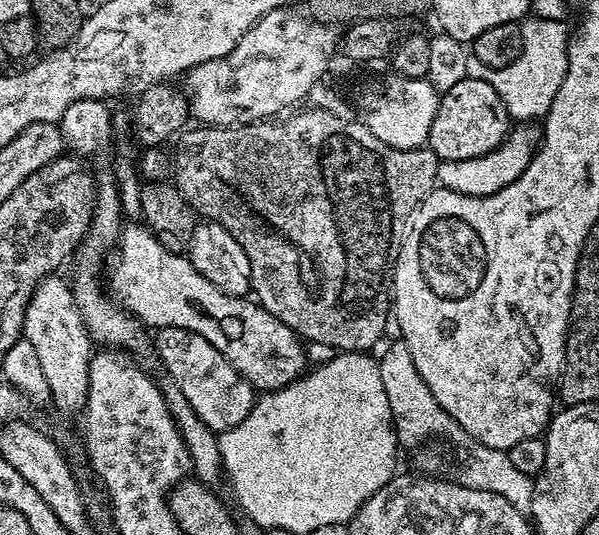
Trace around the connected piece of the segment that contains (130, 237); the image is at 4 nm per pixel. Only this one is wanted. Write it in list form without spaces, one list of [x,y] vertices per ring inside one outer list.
[[[129,224],[122,228],[115,242],[117,254],[109,265],[108,290],[125,312],[153,331],[183,327],[203,335],[257,391],[282,389],[306,372],[306,346],[291,327],[275,319],[256,300],[219,291],[211,279],[203,279],[195,271],[188,256],[172,253],[148,228],[140,228]]]

